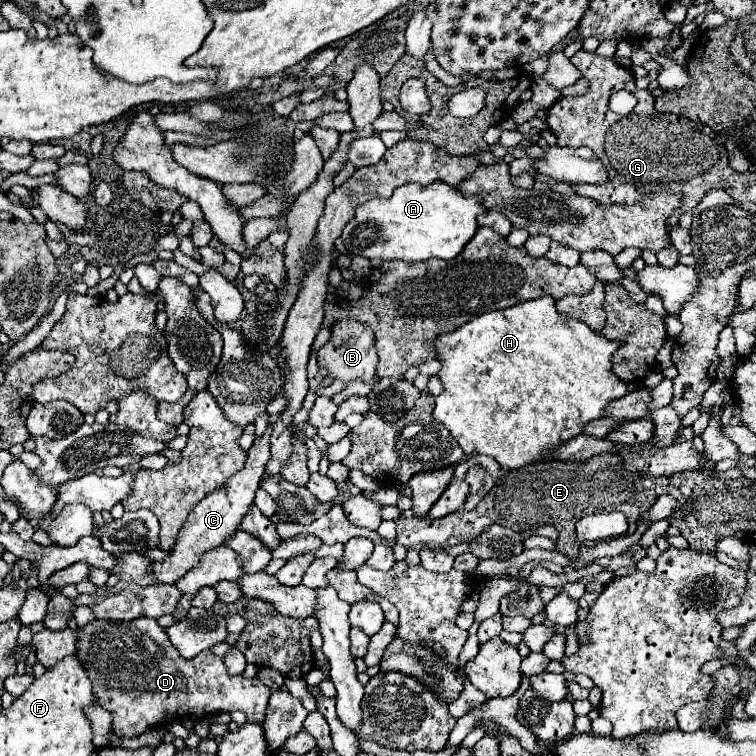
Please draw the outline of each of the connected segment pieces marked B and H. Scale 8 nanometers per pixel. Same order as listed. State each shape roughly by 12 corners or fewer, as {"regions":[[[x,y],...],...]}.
{"regions":[[[339,321],[317,363],[331,379],[375,383],[373,331]],[[551,295],[435,339],[433,419],[503,469],[631,385]]]}

